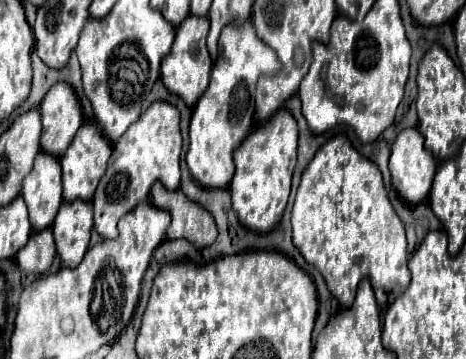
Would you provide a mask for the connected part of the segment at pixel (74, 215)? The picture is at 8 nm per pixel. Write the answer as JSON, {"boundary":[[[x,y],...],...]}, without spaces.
{"boundary":[[[74,201],[64,203],[52,225],[56,237],[56,249],[66,267],[74,267],[82,261],[90,231],[92,231],[92,203],[90,201]]]}

